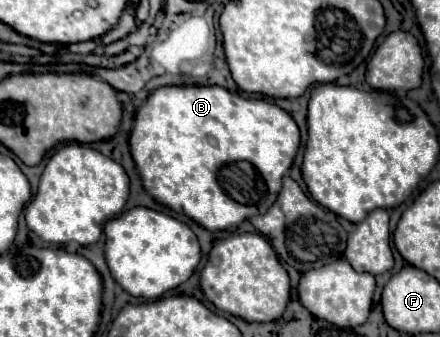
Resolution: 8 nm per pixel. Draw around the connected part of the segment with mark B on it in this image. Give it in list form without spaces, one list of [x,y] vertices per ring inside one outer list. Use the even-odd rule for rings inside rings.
[[[160,87],[152,91],[138,109],[130,133],[130,151],[144,189],[172,211],[194,219],[210,231],[224,231],[232,225],[268,211],[276,201],[282,177],[290,169],[300,147],[300,129],[296,121],[278,105],[264,99],[246,99],[224,87]]]

